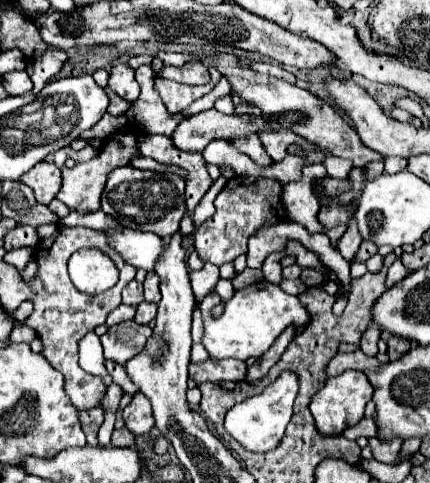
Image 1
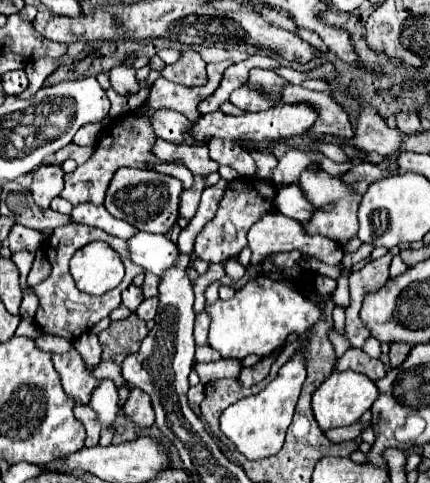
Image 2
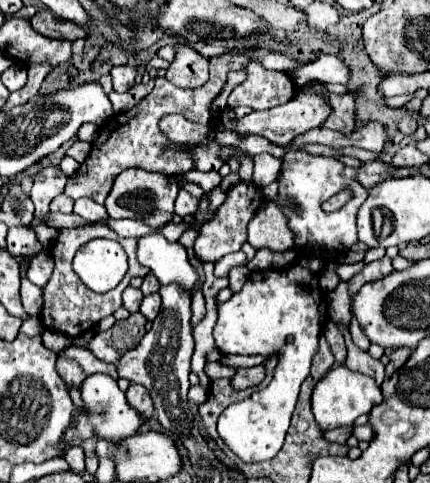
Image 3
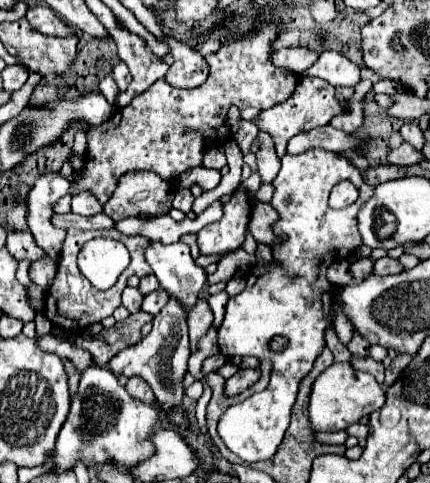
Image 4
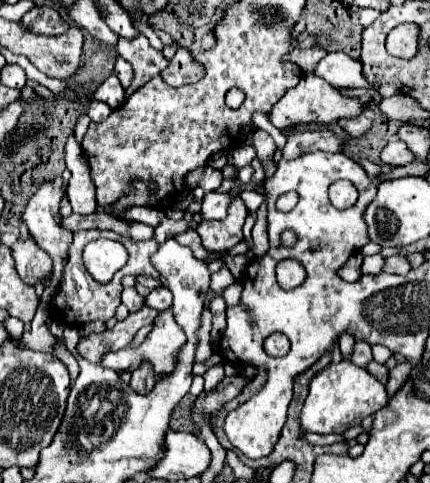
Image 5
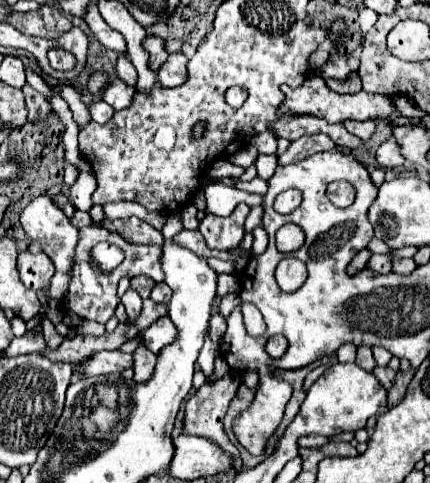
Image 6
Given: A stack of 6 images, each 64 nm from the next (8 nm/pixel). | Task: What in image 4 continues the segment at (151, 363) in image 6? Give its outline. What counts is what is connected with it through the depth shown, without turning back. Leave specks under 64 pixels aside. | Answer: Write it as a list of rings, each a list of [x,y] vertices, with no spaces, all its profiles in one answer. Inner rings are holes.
[[[138,376],[128,380],[128,384],[126,384],[126,392],[128,392],[132,398],[136,398],[136,400],[140,400],[140,402],[148,404],[148,406],[154,402],[152,390],[150,390],[150,388],[148,388],[148,384],[144,384],[144,380],[140,380]]]

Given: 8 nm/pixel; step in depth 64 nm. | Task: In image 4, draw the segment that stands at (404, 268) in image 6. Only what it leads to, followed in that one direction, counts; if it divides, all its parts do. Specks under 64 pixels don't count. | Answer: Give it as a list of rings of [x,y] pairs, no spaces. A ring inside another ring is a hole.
[[[384,256],[384,258],[376,260],[374,266],[372,266],[372,274],[380,274],[380,276],[392,274],[392,272],[402,272],[402,270],[404,268],[400,268],[400,264],[396,264],[396,260],[390,258],[390,256]]]

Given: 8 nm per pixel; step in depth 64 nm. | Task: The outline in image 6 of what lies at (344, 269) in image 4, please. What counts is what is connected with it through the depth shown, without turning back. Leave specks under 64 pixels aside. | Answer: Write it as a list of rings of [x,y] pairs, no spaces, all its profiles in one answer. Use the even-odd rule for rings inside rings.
[[[360,250],[354,258],[352,258],[352,262],[348,264],[348,268],[346,268],[346,274],[350,274],[350,276],[354,276],[354,274],[358,274],[362,268],[366,268],[366,262],[368,262],[368,258],[370,258],[370,250]]]

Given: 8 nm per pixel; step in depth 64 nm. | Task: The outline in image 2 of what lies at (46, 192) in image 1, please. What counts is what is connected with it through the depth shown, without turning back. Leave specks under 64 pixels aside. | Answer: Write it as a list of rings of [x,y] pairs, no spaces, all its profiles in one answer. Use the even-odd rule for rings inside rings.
[[[42,164],[32,172],[32,196],[40,208],[48,208],[50,200],[62,192],[64,172],[56,164]]]

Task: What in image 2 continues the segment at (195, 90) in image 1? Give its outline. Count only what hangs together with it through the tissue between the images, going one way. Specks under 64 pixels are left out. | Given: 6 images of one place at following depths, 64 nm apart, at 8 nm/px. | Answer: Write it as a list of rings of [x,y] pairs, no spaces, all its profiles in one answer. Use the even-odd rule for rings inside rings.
[[[220,62],[220,64],[208,64],[210,70],[210,78],[204,86],[200,88],[186,88],[182,84],[170,82],[166,78],[158,78],[152,88],[150,88],[150,108],[168,108],[174,112],[182,112],[188,120],[198,120],[200,112],[196,110],[196,106],[214,92],[214,88],[218,88],[224,70],[230,66],[232,62]]]

